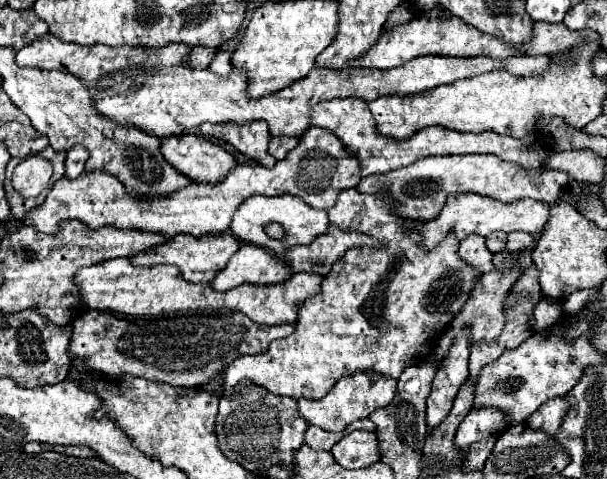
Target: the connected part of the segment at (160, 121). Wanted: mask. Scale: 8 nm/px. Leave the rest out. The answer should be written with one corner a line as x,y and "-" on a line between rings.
47,33
41,39
35,39
17,53
19,67
39,67
39,69
63,69
85,81
89,87
95,107
109,119
135,125
151,135
173,137
183,131
191,131
201,123
250,123
254,120
267,121
271,136
301,137
309,125
307,117
311,105
337,97
357,97
363,101
375,101
383,95
399,93
423,93
425,89
455,83
459,79
475,77
487,71
505,69
513,75
533,75
547,69
549,57
511,57
507,61
493,61
489,57
417,57
395,69
321,69
315,67
307,79
295,81
279,93
271,93
258,99
248,98
249,79
243,71
233,69
227,77
215,75
209,69
189,67
191,45
167,43
161,49
147,47
109,47
109,45
77,45
61,41
59,37

